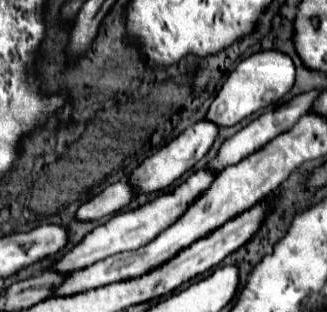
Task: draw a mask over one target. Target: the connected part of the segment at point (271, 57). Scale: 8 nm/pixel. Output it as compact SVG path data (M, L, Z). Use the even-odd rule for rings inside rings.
M267 50L267 52L257 52L249 58L245 58L227 78L219 94L215 96L207 120L219 124L219 126L233 126L241 122L243 118L251 116L253 112L267 108L271 104L277 104L295 84L295 64L293 60L279 52L279 50Z

